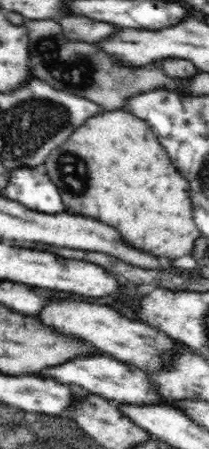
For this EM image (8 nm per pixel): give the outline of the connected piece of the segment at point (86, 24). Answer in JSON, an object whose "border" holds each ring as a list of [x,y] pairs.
{"border":[[[63,17],[58,24],[64,36],[73,41],[95,43],[110,36],[116,29],[114,25],[102,21],[95,21],[89,17]]]}

